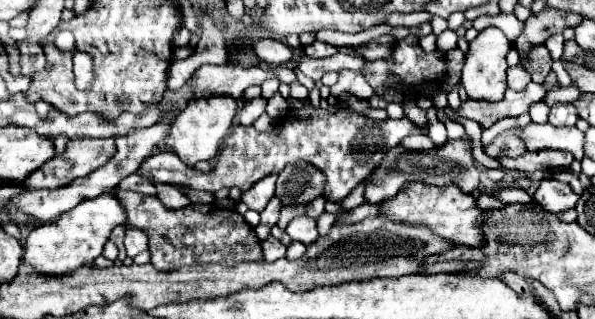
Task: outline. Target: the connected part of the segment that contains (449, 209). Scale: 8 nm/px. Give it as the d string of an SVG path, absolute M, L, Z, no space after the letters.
M407 182L397 196L387 198L379 204L379 216L385 216L393 222L405 222L409 226L425 226L433 230L441 238L449 238L457 246L477 248L483 244L483 234L475 226L479 216L479 208L475 206L475 198L471 194L463 194L457 186L429 186L423 182Z

